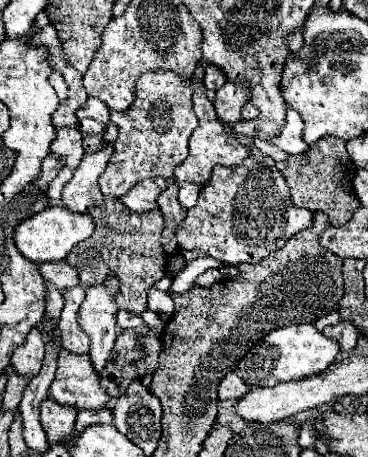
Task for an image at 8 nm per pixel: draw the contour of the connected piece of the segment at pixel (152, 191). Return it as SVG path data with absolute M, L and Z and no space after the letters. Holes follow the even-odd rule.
M146 179L135 184L125 196L121 196L121 204L129 208L131 212L151 212L157 210L157 198L161 190L153 179ZM131 200L131 202L129 202Z

